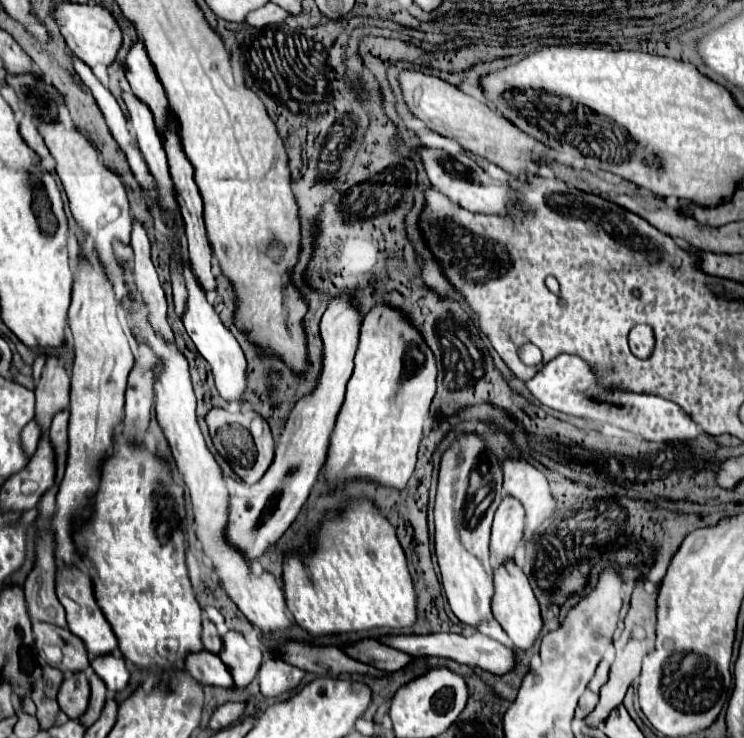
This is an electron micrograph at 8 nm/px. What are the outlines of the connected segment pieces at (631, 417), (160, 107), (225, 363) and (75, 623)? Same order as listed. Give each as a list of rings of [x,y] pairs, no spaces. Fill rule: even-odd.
[[[558,355],[548,365],[544,365],[544,369],[534,379],[526,381],[526,385],[530,393],[546,407],[574,417],[616,425],[648,441],[690,441],[698,435],[698,425],[688,417],[688,413],[684,413],[680,405],[654,395],[640,395],[618,387],[604,387],[598,383],[598,375],[592,365],[578,355]]]
[[[136,43],[126,57],[126,77],[132,93],[148,103],[158,133],[164,131],[164,123],[168,123],[168,99],[142,43]]]
[[[184,263],[184,267],[182,267],[182,275],[184,275],[186,287],[188,287],[188,311],[184,315],[184,327],[190,335],[190,339],[196,343],[200,355],[210,363],[212,375],[214,375],[214,381],[216,381],[216,389],[220,391],[220,395],[226,401],[240,407],[242,393],[244,393],[244,387],[246,387],[246,377],[244,377],[246,375],[246,359],[244,359],[244,353],[240,349],[238,341],[234,339],[234,335],[222,325],[214,307],[206,301],[206,295],[202,291],[200,283],[196,281],[188,263]]]
[[[84,565],[76,567],[76,571],[60,571],[60,567],[58,567],[58,573],[56,573],[56,597],[62,603],[62,607],[66,609],[68,629],[76,637],[80,637],[84,641],[90,659],[94,659],[98,655],[112,653],[118,647],[118,641],[116,641],[116,635],[114,635],[110,623],[106,621],[100,607],[96,605],[94,591],[92,591],[92,579],[90,579]]]

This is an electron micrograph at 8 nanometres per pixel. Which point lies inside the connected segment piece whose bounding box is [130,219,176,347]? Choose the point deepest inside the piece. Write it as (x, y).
(147, 283)

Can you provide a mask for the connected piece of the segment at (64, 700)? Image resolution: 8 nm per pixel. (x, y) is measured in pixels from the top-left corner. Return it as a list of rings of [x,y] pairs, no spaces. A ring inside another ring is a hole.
[[[80,671],[80,675],[66,675],[58,691],[60,709],[70,719],[78,719],[86,711],[88,699],[90,699],[90,687],[88,687],[86,673]]]

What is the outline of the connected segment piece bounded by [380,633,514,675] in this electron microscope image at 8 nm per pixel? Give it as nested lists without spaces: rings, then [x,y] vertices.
[[[432,633],[432,635],[382,635],[380,641],[384,645],[390,645],[398,651],[404,651],[412,657],[418,655],[434,655],[434,657],[448,657],[454,659],[458,663],[472,663],[478,665],[482,669],[488,669],[496,675],[502,675],[506,671],[510,671],[514,667],[514,653],[512,649],[504,647],[502,643],[482,635],[482,633],[474,633],[474,635],[454,635],[454,633]]]

